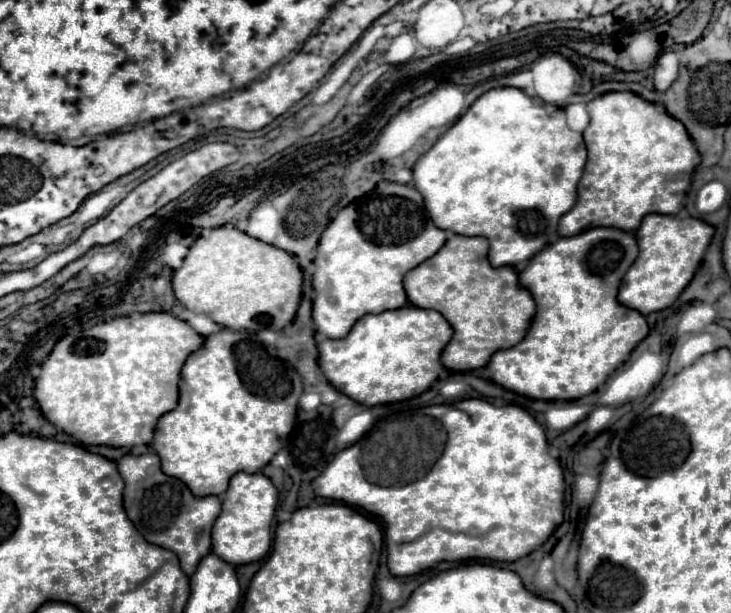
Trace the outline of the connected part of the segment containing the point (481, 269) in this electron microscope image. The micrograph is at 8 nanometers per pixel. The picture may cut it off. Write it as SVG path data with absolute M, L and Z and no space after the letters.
M455 235L403 279L409 303L439 311L455 329L441 355L443 365L455 373L481 369L495 351L521 343L535 317L535 301L529 289L519 283L519 273L513 267L493 267L487 253L489 241L485 237Z

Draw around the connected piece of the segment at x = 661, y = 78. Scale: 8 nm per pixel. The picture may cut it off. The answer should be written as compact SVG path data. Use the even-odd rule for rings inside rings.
M673 51L661 53L659 59L655 61L655 73L653 73L655 89L657 91L667 91L671 87L671 83L677 79L677 71L679 71L677 53L673 53Z

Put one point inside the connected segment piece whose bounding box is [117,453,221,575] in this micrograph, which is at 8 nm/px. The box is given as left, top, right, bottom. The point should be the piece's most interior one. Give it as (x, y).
(164, 511)

